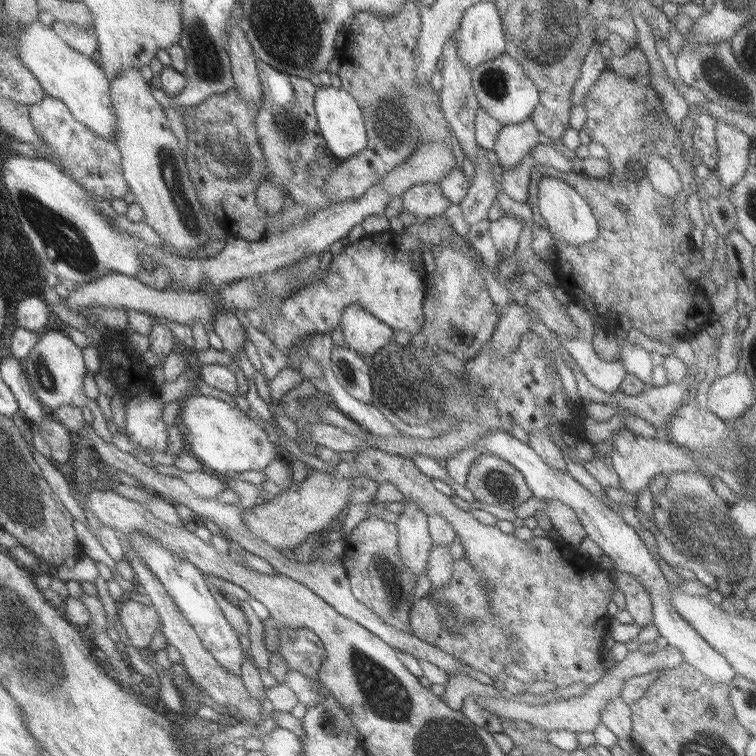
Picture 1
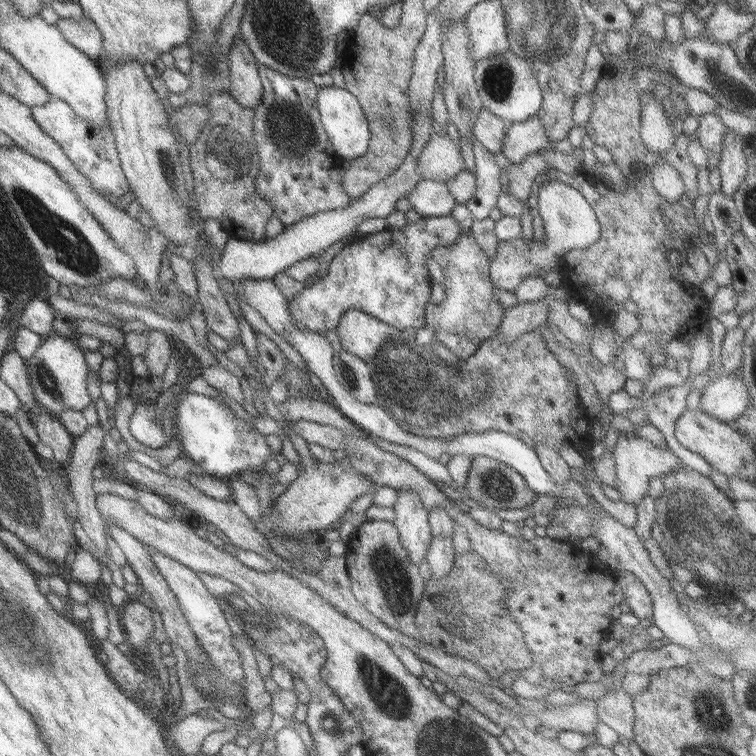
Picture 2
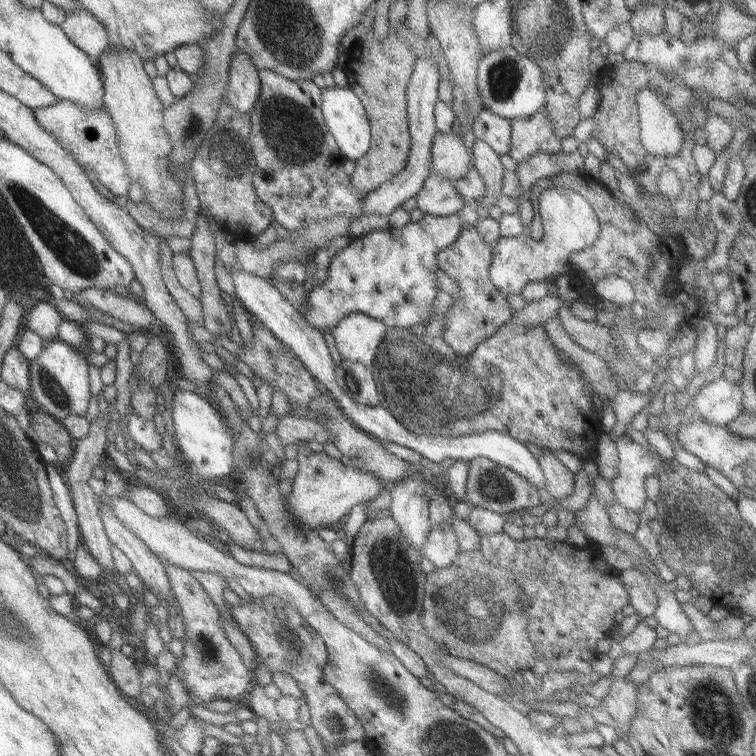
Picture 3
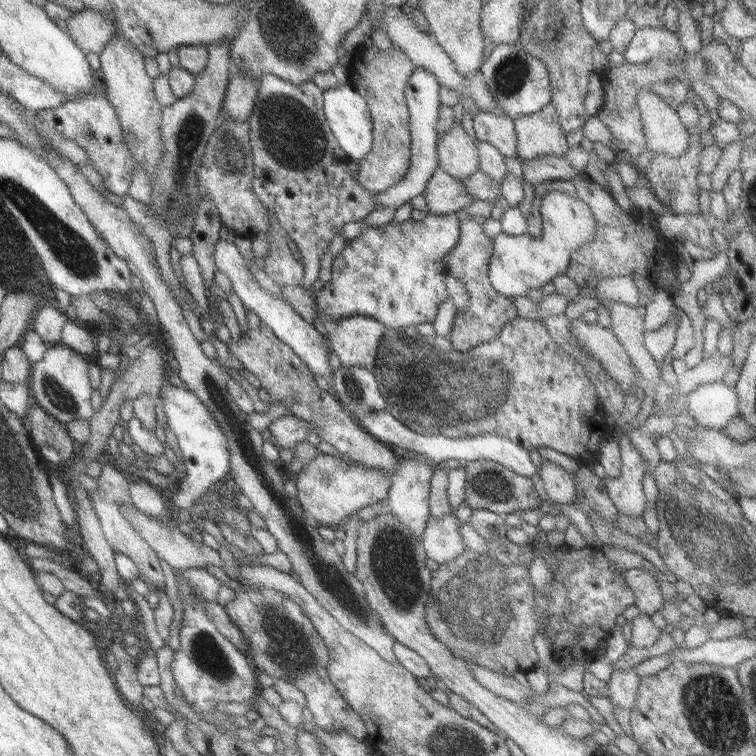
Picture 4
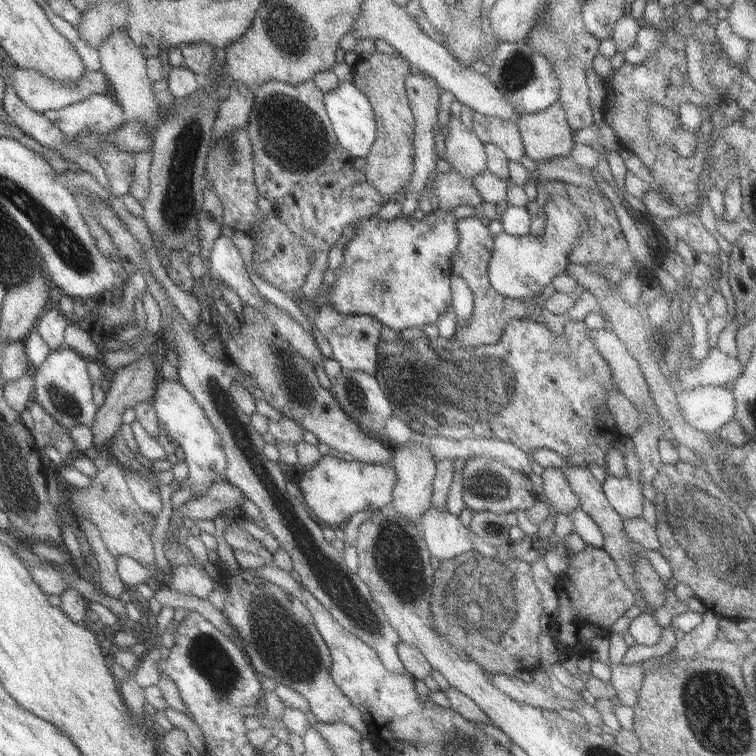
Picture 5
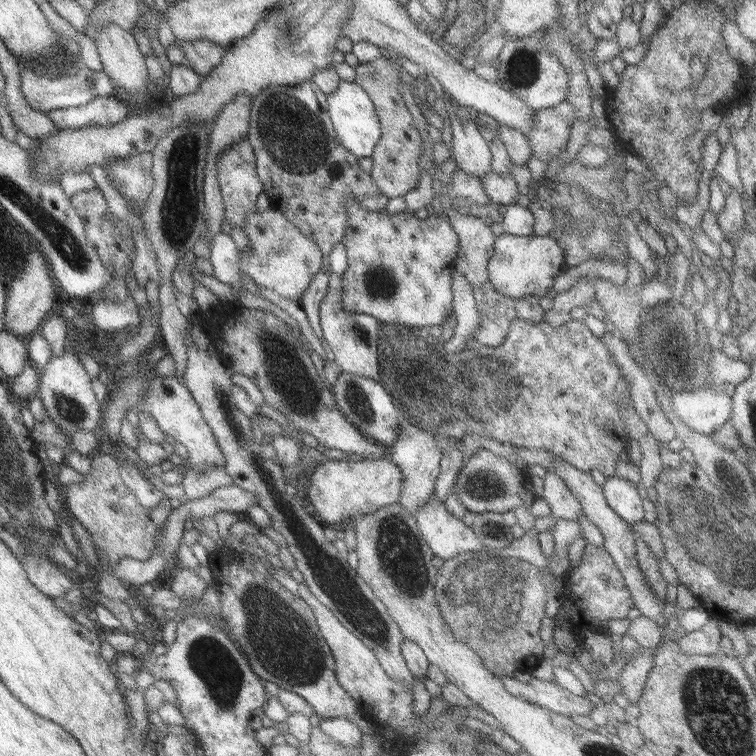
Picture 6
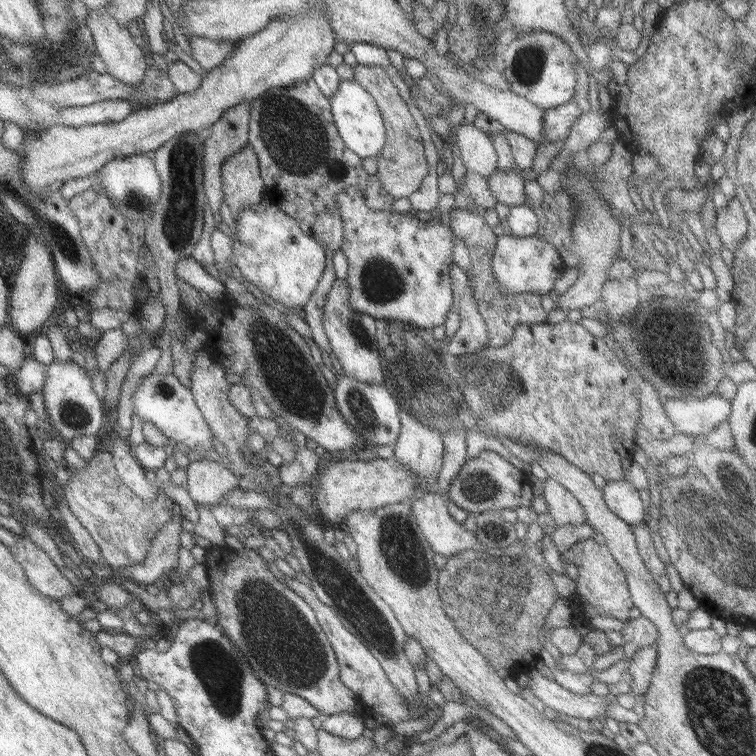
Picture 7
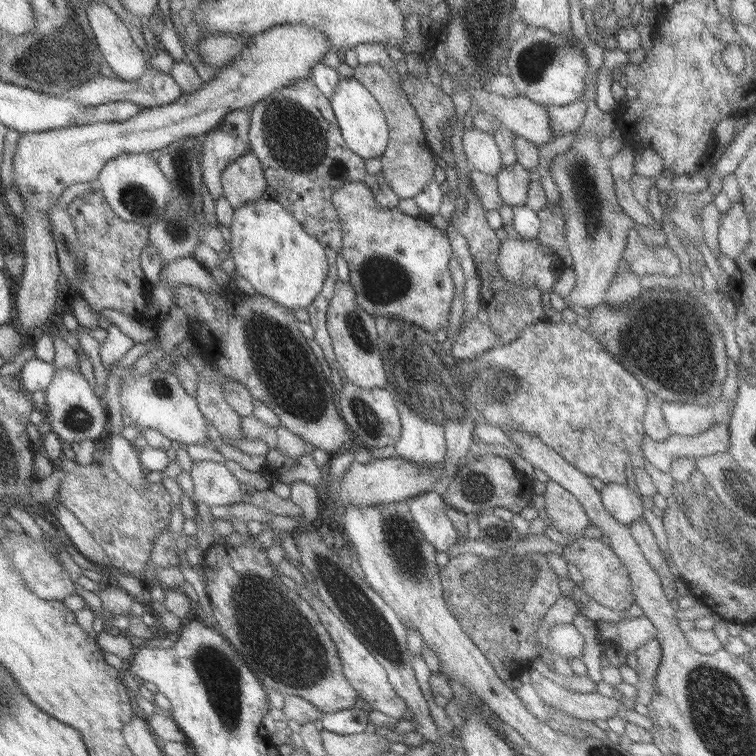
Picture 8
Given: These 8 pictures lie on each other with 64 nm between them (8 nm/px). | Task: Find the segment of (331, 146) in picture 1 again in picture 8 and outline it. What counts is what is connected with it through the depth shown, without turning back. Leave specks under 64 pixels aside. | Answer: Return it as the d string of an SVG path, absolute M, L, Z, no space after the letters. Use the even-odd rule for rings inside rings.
M339 76L337 87L328 100L346 148L363 160L379 157L386 148L388 132L380 106L371 94L354 79Z

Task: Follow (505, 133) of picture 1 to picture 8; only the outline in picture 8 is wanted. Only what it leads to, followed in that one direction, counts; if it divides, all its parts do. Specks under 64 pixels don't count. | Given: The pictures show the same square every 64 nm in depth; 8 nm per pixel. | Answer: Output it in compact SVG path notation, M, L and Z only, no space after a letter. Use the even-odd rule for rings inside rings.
M579 100L563 106L546 107L547 116L549 116L549 128L553 130L554 137L575 132L581 125L585 109L587 109L586 105Z

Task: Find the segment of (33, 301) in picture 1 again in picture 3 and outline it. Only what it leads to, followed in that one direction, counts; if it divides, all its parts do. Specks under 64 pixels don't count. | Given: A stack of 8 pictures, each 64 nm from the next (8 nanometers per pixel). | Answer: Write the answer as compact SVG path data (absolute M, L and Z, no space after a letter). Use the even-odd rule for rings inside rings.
M39 302L25 315L25 326L47 342L51 339L58 340L57 325L61 320L61 314L52 305Z

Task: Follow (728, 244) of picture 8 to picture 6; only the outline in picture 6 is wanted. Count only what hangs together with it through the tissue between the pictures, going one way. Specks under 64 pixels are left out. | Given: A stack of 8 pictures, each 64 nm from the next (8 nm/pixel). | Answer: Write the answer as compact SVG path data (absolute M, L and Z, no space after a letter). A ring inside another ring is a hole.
M734 189L724 194L724 198L723 208L715 216L721 234L727 242L730 242L729 240L734 240L733 238L743 230L745 202Z

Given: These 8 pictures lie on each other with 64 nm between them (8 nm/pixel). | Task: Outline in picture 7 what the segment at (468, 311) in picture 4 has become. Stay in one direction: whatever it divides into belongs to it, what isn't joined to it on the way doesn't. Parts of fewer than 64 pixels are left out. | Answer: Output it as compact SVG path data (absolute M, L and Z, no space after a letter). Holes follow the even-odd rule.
M475 208L465 210L450 210L448 212L449 228L455 238L459 238L469 253L470 269L464 272L469 276L475 306L480 314L485 328L487 328L487 347L495 348L509 340L515 325L536 325L546 320L547 314L540 306L539 295L534 293L508 294L506 290L497 284L493 272L491 272L491 256L495 248L496 236L482 217L482 212Z

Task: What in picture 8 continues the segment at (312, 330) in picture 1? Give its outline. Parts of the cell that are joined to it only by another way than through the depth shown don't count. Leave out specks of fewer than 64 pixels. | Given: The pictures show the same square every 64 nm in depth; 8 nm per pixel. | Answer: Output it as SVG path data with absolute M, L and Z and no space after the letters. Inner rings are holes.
M349 182L343 186L337 187L331 195L331 204L337 213L339 224L341 225L341 246L338 255L345 260L349 270L348 283L351 285L354 291L355 305L371 314L371 316L395 316L401 320L411 322L419 328L427 331L428 333L435 333L437 330L447 331L448 310L452 303L452 297L454 295L454 286L452 284L450 273L448 272L448 259L449 255L449 241L447 241L446 233L433 227L428 221L419 219L417 216L406 215L399 211L397 208L385 209L375 206L373 202L373 196L369 192L369 186L367 184L361 184L361 182Z

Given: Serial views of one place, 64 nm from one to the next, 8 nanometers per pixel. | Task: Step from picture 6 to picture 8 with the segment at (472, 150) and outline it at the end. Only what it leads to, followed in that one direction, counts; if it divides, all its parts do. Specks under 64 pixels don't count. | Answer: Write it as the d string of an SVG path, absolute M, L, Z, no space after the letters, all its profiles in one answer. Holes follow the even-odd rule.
M464 129L461 144L469 171L494 176L502 169L500 155L491 134Z

